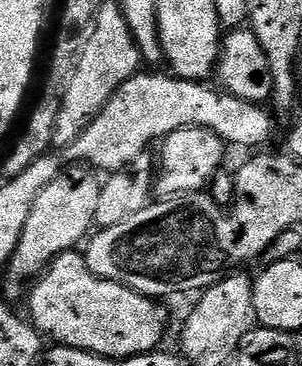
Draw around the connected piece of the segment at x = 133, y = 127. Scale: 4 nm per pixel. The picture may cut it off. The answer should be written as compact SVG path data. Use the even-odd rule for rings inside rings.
M164 73L165 75L145 74L135 74L127 81L123 81L123 85L119 85L119 89L113 94L111 101L107 101L107 105L103 105L103 109L91 121L91 125L72 145L64 148L63 155L73 159L69 161L88 165L97 173L124 171L140 155L146 154L150 150L148 147L153 142L156 144L158 141L164 140L166 135L174 135L184 127L206 127L208 131L214 131L230 148L257 147L253 149L261 149L264 148L261 146L273 135L274 116L262 104L248 103L242 99L236 99L224 90L212 91L204 82L193 83L189 79L179 79L169 73Z

